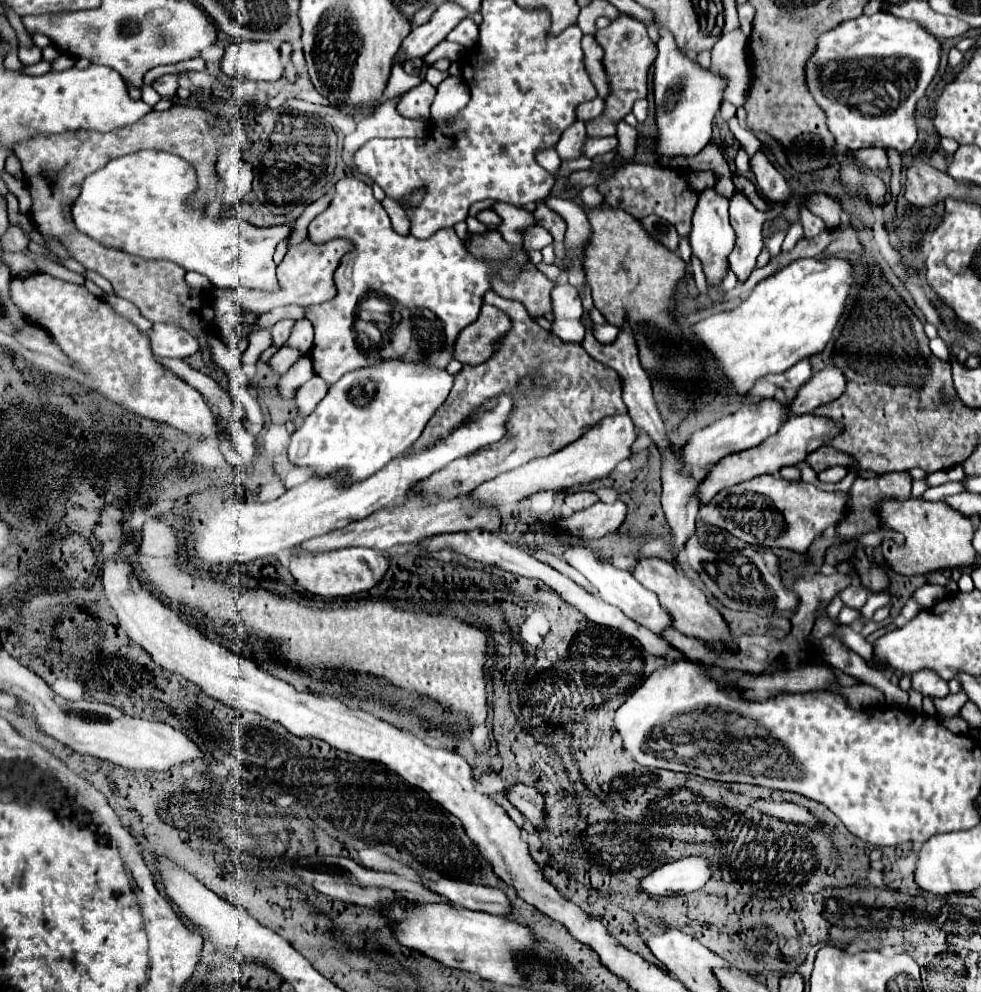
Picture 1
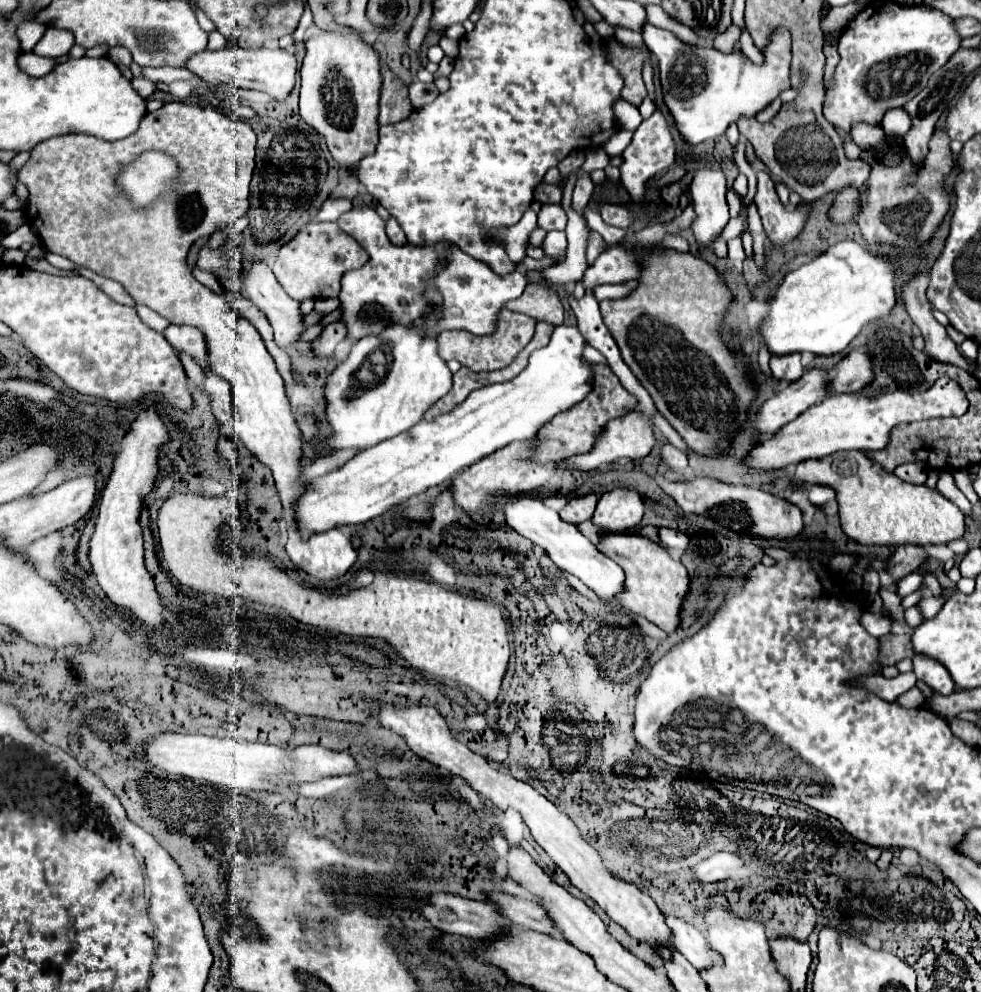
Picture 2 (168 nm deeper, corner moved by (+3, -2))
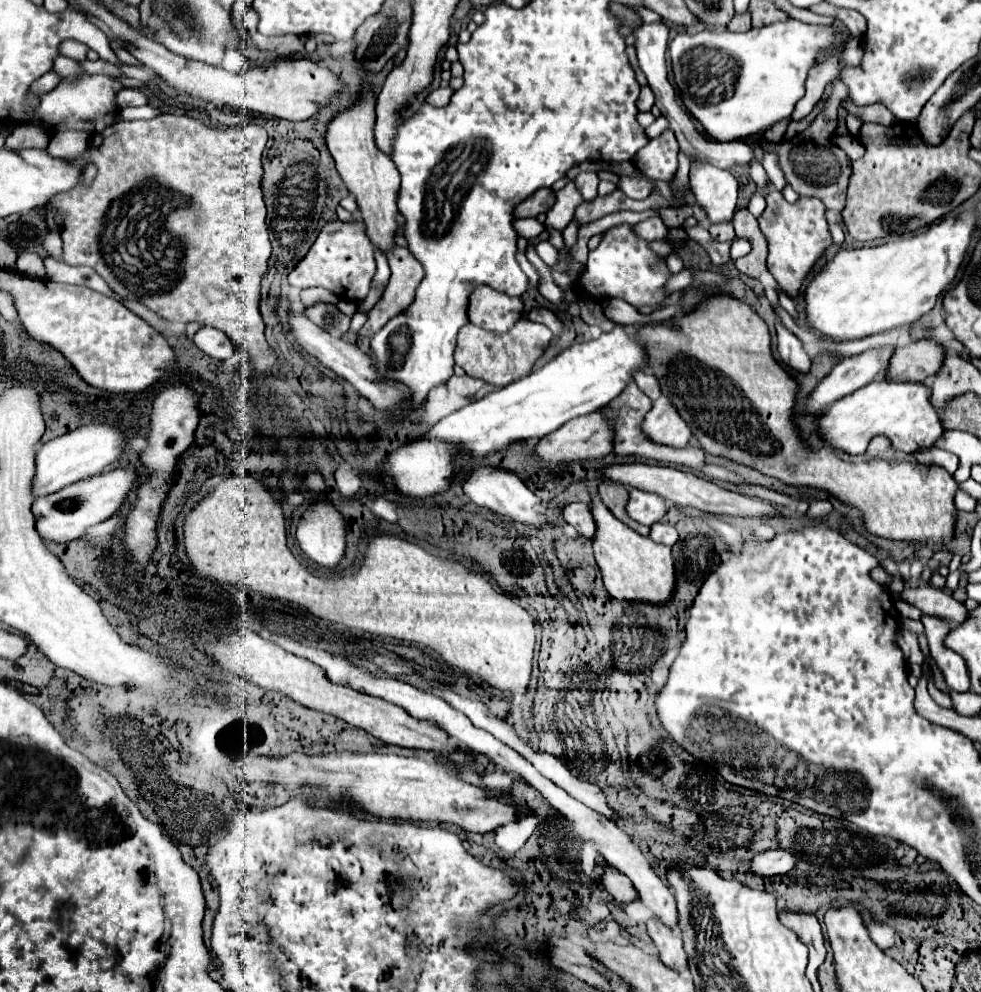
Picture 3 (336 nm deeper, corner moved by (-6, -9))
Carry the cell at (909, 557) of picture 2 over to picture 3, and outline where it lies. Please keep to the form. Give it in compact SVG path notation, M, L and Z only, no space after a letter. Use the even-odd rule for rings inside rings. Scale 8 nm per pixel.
M938 551L938 553L934 553L934 557L928 561L928 567L936 571L940 565L948 565L948 563L952 561L952 557L954 557L954 553L950 553L950 551Z

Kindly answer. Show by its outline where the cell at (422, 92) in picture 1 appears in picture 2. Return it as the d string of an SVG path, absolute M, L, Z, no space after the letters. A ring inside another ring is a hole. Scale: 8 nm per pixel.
M413 80L411 86L409 86L409 100L411 100L411 106L413 106L415 110L431 104L437 96L439 96L439 92L437 92L437 86L435 86L433 82L425 84L425 82Z

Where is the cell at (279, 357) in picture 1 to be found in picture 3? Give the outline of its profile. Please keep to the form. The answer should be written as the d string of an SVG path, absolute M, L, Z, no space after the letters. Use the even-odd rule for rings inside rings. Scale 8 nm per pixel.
M396 247L388 257L392 277L384 291L382 301L368 313L368 321L362 327L360 335L374 335L380 331L394 315L402 313L414 299L414 291L422 281L422 265L416 263L414 255L404 247Z

